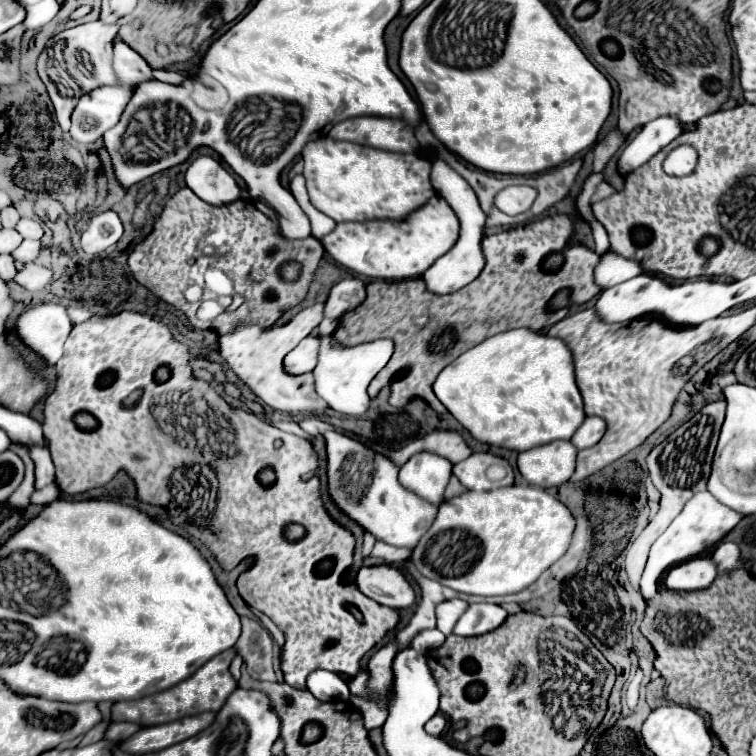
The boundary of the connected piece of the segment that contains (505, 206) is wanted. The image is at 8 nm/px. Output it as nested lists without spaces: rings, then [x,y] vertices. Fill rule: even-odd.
[[[515,185],[515,187],[503,189],[495,197],[495,205],[497,205],[497,209],[501,209],[507,215],[519,215],[519,213],[527,211],[535,199],[537,199],[537,191],[533,187]]]

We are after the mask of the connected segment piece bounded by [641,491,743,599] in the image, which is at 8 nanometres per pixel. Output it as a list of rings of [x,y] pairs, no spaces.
[[[701,491],[695,493],[683,507],[683,511],[671,521],[671,525],[667,527],[667,531],[653,543],[651,553],[649,553],[649,561],[647,567],[643,571],[641,577],[641,593],[645,599],[653,599],[655,591],[657,591],[657,581],[661,579],[661,575],[687,559],[693,559],[695,555],[701,555],[701,551],[707,551],[711,547],[715,547],[743,517],[731,509],[727,509],[723,503],[719,503],[709,491]]]

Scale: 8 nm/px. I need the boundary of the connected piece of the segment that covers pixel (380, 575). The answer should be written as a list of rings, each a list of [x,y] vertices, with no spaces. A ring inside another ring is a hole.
[[[391,565],[361,567],[357,573],[357,587],[363,595],[387,607],[403,609],[415,603],[415,593],[409,581],[401,569]]]

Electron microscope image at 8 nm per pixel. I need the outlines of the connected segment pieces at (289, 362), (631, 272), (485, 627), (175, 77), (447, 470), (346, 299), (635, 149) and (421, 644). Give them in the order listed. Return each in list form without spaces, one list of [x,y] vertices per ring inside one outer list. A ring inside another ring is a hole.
[[[307,335],[295,349],[289,351],[289,355],[285,355],[283,369],[289,375],[303,375],[313,371],[317,365],[317,351],[319,351],[317,335]]]
[[[609,251],[601,257],[601,263],[597,265],[597,285],[601,289],[609,289],[641,273],[643,269],[639,267],[639,263],[635,263],[633,259],[623,259],[621,255],[615,255],[613,251]]]
[[[477,603],[469,605],[469,609],[461,615],[461,619],[455,623],[453,633],[463,637],[483,635],[487,631],[493,631],[507,619],[507,611],[493,603]]]
[[[155,69],[153,71],[153,77],[157,81],[163,81],[163,83],[171,83],[171,85],[179,85],[185,77],[179,75],[179,73],[173,73],[173,71],[167,71],[167,69]]]
[[[421,451],[417,455],[411,455],[403,463],[399,471],[399,481],[423,499],[431,499],[435,505],[439,505],[451,477],[451,467],[453,465],[447,459]]]
[[[349,277],[335,283],[329,291],[325,303],[325,317],[339,319],[343,313],[355,309],[365,299],[365,283],[361,279]]]
[[[659,117],[659,119],[649,121],[647,127],[643,127],[635,135],[635,139],[629,141],[627,147],[623,149],[623,153],[617,161],[619,173],[627,175],[627,173],[635,171],[639,165],[649,161],[657,151],[667,147],[673,139],[677,139],[683,133],[685,133],[685,127],[677,119]]]
[[[425,629],[425,631],[421,631],[413,637],[411,647],[419,649],[421,653],[427,653],[429,649],[435,649],[435,647],[443,645],[443,641],[445,641],[445,635],[439,629]]]

